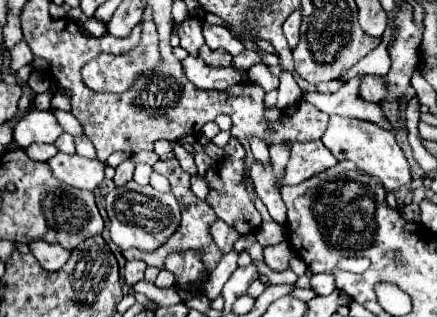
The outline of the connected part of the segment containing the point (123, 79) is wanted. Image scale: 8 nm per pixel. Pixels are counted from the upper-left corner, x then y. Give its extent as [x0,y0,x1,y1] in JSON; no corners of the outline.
[82,22,162,93]

